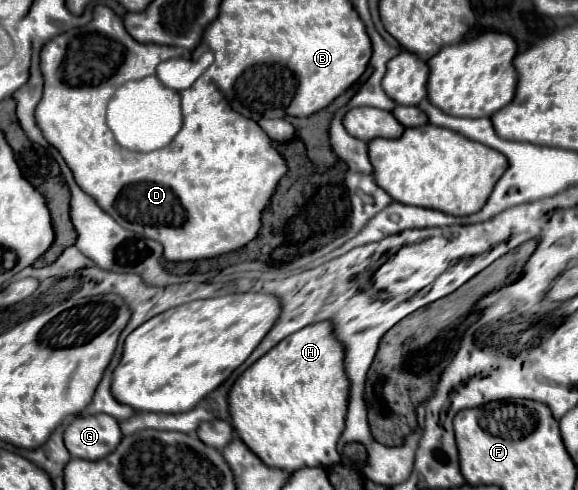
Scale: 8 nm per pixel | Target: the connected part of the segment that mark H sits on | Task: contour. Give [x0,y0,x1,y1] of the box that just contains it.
[228,322,348,474]

